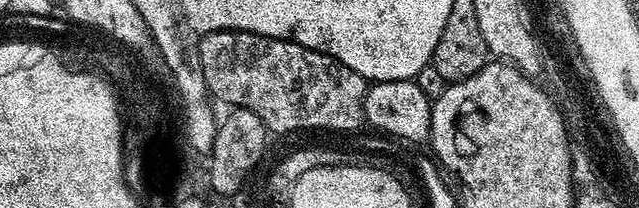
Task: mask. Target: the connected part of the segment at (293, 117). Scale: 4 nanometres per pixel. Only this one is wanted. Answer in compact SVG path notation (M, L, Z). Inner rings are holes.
M220 30L205 34L197 45L199 64L203 68L205 89L213 98L220 95L230 102L244 103L257 110L274 129L294 126L330 126L333 131L357 130L365 122L364 96L367 80L347 64L323 52L303 48L289 38L259 36L242 30Z

